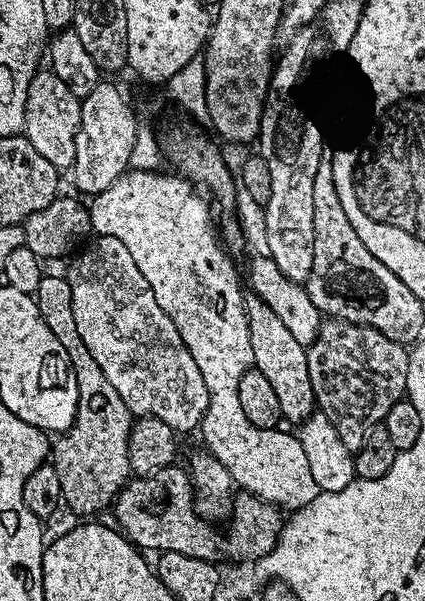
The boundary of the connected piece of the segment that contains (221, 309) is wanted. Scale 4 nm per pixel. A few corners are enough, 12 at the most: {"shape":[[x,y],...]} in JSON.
{"shape":[[127,169],[88,206],[128,248],[204,384],[200,427],[245,493],[320,491],[304,448],[248,424],[244,290],[190,180]]}

